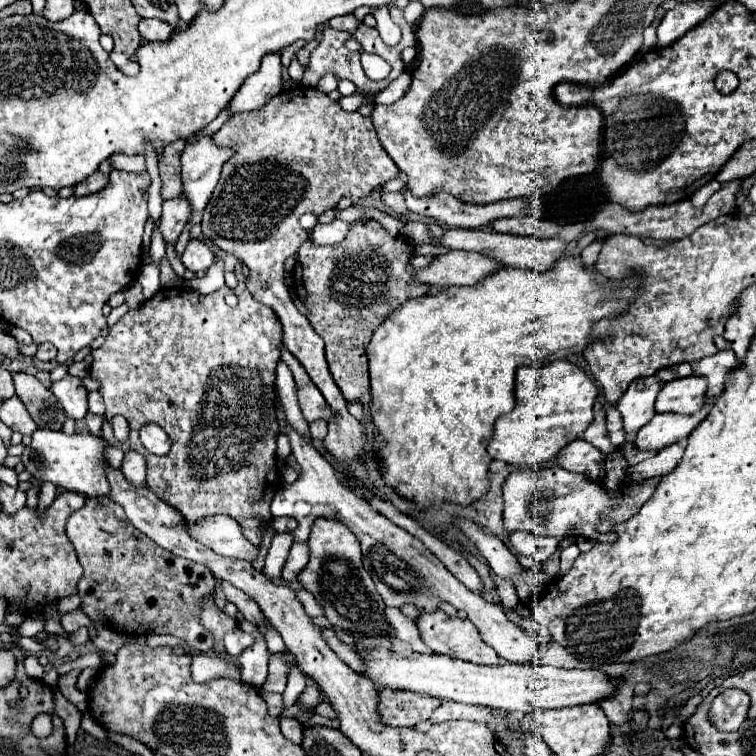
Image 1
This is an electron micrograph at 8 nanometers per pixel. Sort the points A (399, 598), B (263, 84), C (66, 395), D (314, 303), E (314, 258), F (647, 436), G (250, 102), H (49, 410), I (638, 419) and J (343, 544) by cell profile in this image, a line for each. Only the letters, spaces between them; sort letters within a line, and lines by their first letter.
A
B G
C
D E
F
H
I
J

